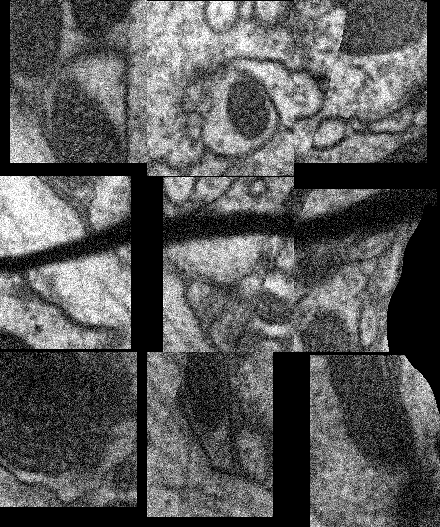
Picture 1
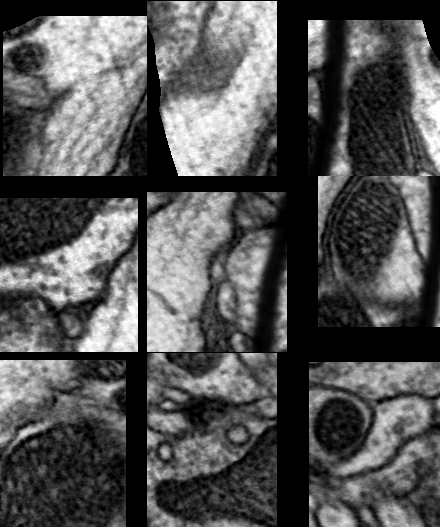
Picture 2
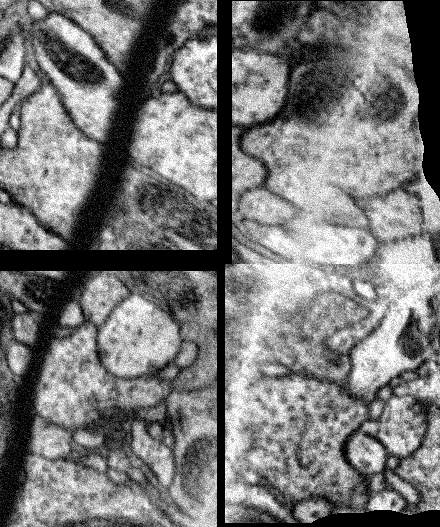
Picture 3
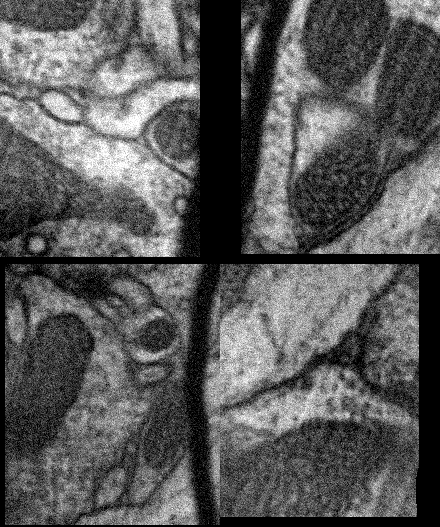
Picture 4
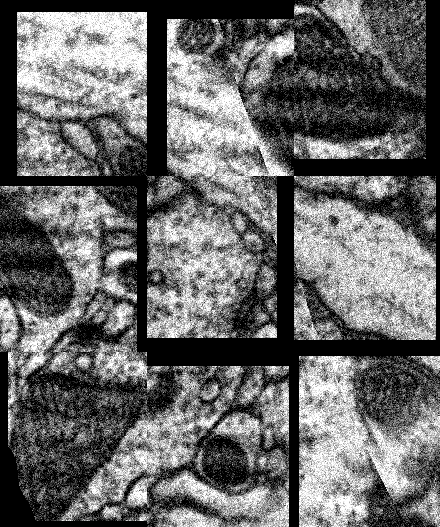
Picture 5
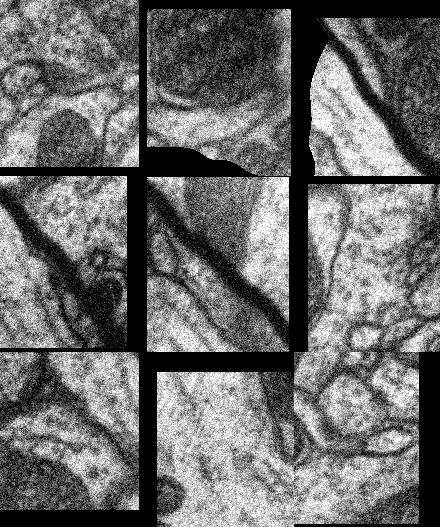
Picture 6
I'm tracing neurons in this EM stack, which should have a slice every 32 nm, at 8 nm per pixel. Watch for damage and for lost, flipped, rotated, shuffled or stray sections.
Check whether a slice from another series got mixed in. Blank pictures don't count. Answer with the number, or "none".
3

